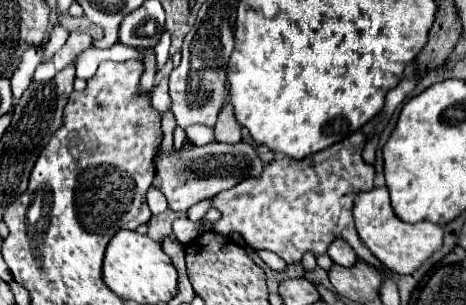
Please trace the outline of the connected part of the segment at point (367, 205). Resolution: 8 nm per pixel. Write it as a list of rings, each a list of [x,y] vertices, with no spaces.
[[[375,187],[367,193],[359,193],[359,197],[355,199],[353,217],[361,241],[383,263],[387,271],[397,275],[413,273],[415,269],[421,267],[425,259],[431,257],[431,253],[439,251],[443,245],[443,229],[439,225],[427,221],[419,221],[415,225],[399,221],[399,217],[391,209],[387,187]]]

